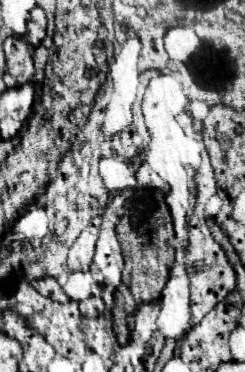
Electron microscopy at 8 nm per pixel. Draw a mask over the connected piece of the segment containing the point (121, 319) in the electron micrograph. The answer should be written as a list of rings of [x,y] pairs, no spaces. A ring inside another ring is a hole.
[[[115,312],[115,314],[113,314],[113,330],[115,330],[117,340],[119,340],[121,344],[127,344],[127,340],[129,340],[127,314],[129,314],[129,312]]]

